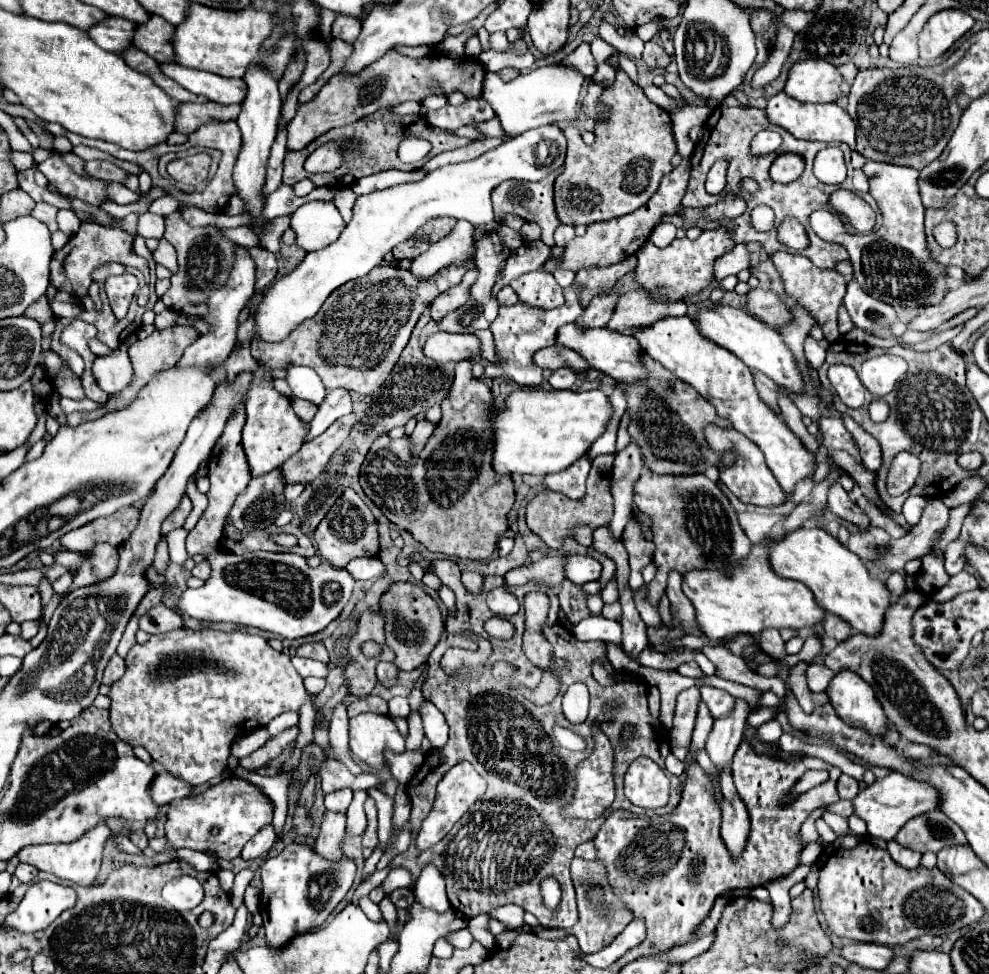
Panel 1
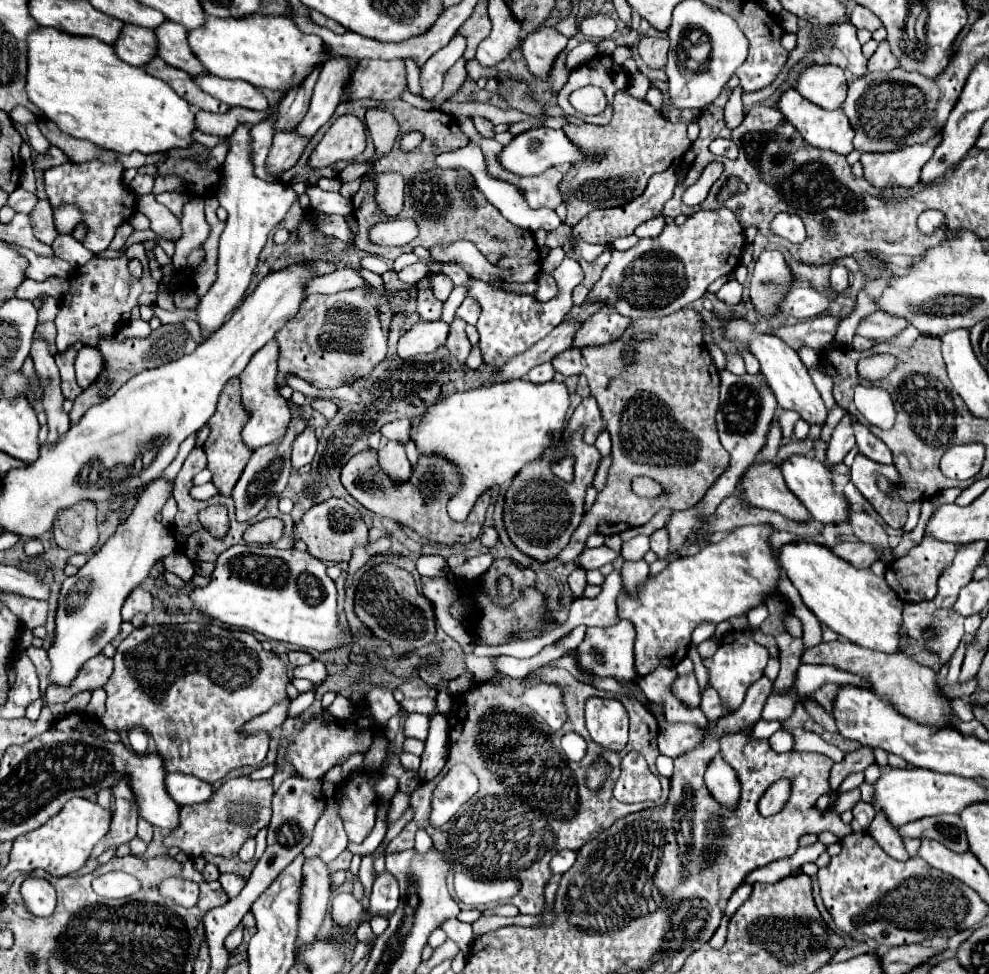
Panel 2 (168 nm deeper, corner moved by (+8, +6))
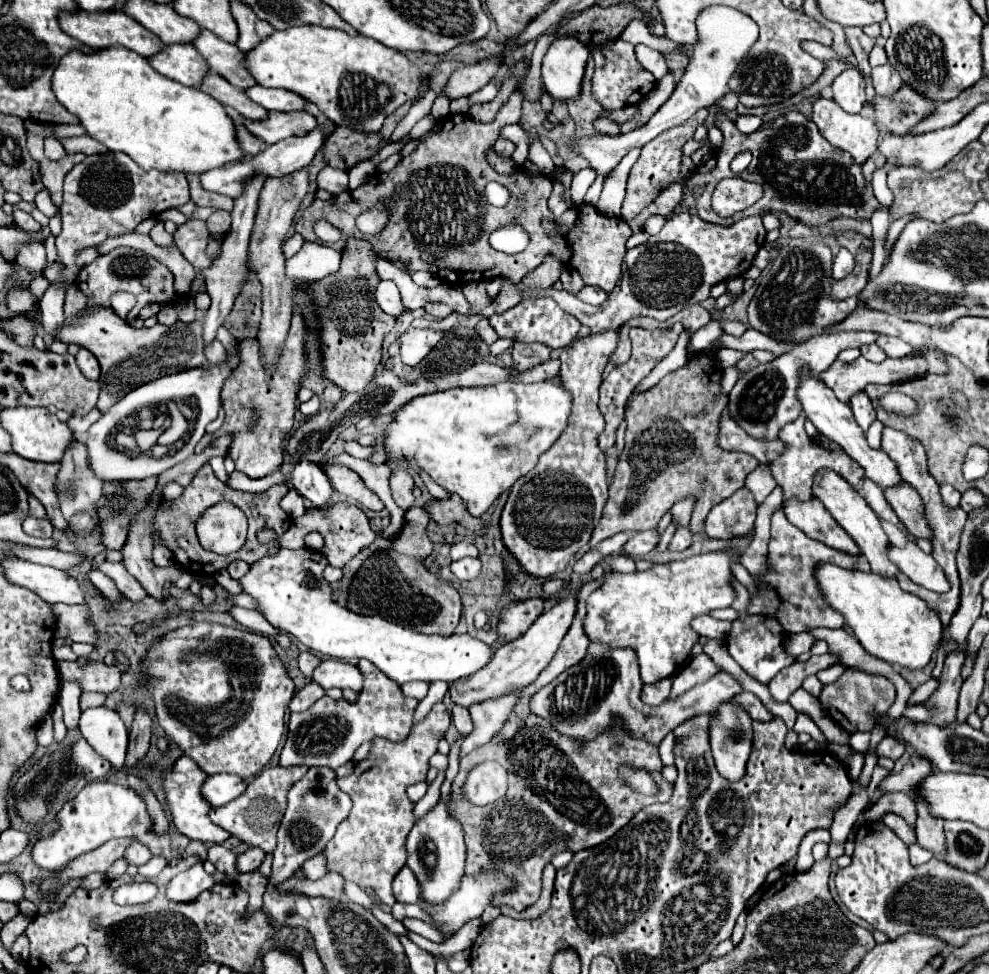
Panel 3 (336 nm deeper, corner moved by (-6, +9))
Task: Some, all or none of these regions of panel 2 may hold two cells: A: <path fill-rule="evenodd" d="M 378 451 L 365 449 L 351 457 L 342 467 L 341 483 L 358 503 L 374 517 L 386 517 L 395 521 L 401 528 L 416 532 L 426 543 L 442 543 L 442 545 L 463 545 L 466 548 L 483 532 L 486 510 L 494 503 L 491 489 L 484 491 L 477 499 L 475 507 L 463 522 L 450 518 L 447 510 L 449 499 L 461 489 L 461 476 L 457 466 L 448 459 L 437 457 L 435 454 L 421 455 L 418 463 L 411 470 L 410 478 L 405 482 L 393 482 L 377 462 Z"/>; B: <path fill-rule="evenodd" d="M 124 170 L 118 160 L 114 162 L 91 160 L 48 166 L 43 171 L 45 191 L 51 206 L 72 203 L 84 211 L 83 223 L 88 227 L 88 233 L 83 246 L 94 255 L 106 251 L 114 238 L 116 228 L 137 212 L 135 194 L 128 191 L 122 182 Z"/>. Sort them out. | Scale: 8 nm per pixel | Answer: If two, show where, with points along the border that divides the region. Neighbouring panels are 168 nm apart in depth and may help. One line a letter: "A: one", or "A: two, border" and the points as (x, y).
A: one
B: one

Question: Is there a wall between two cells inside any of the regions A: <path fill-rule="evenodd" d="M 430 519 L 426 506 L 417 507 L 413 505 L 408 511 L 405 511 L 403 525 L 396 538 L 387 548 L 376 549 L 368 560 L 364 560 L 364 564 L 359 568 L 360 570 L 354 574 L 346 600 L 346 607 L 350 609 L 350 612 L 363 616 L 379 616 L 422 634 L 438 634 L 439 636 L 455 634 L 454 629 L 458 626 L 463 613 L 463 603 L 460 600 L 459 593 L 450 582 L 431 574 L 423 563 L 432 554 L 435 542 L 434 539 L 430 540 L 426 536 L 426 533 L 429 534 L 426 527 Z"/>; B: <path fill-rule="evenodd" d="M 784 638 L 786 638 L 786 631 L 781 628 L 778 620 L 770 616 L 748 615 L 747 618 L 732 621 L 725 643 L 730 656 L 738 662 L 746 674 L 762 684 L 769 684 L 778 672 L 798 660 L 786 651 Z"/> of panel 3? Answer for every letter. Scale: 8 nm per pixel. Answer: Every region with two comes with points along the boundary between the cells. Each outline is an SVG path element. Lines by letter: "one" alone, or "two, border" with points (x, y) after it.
A: one
B: one

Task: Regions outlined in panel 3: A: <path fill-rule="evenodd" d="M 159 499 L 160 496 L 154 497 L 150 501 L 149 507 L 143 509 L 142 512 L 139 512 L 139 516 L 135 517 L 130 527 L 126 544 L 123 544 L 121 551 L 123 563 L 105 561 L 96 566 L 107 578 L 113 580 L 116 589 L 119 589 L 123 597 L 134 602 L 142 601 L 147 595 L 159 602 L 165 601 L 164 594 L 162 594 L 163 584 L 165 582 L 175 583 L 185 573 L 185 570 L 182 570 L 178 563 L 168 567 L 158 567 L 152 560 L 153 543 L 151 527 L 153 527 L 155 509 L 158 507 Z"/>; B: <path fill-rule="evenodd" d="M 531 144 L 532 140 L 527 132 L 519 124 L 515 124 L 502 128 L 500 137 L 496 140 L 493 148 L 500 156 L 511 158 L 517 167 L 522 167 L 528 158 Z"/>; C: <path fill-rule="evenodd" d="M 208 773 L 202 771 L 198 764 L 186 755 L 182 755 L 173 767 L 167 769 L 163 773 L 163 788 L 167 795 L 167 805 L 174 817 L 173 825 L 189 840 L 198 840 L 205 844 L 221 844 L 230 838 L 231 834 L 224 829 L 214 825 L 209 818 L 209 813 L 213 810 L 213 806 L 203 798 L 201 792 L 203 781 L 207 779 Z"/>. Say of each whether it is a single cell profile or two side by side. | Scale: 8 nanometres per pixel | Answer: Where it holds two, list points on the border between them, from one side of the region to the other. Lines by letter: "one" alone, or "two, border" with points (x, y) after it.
A: two, border (123, 562), (125, 569), (142, 586), (146, 595)
B: two, border (500, 137), (506, 137), (514, 144), (511, 157)
C: one

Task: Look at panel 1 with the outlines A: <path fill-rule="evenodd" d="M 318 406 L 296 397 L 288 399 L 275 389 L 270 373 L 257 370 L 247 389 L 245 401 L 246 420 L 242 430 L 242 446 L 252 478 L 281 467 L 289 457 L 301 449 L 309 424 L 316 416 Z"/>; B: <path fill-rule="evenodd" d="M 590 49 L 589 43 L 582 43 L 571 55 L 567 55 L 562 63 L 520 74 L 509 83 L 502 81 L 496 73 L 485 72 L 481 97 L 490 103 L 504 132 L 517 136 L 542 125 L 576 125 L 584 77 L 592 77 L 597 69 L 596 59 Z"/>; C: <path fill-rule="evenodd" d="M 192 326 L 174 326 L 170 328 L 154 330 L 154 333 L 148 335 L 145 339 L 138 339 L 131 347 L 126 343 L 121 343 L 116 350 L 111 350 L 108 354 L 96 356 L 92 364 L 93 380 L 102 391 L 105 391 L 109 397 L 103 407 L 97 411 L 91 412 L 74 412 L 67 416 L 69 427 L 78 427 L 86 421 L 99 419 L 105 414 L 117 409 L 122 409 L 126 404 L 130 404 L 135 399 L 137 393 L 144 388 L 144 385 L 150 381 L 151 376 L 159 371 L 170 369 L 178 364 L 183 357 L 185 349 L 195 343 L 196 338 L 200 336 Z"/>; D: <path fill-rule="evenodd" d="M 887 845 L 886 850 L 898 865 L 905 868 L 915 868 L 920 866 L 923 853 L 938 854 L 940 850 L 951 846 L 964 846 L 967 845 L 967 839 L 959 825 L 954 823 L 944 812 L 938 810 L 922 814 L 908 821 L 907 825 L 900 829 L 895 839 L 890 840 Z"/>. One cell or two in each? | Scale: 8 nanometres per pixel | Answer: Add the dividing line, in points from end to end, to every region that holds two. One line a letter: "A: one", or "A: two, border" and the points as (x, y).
A: two, border (290, 399), (292, 411), (308, 424)
B: two, border (562, 63), (574, 65), (585, 76)
C: two, border (130, 347), (128, 357), (132, 367), (131, 379), (126, 386), (114, 395)
D: two, border (892, 840), (908, 846), (921, 854)

